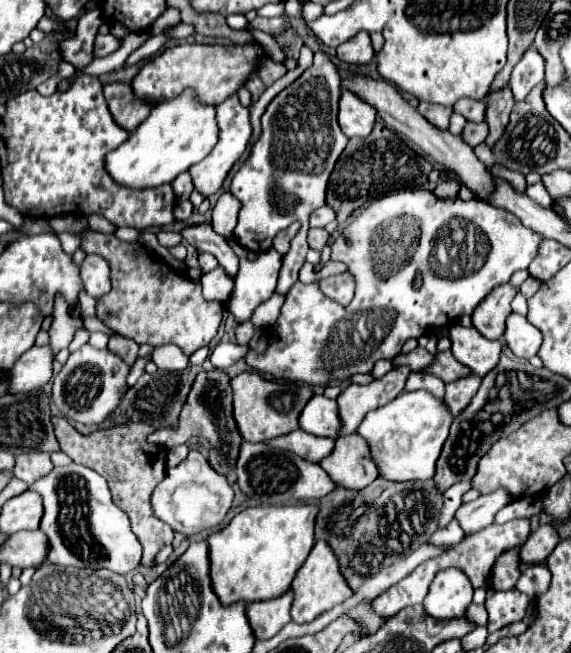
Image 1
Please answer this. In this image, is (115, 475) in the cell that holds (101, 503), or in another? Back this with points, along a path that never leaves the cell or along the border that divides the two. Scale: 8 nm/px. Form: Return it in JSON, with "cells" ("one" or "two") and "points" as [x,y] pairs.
{"cells":"two","points":[[73,462],[93,469],[106,479],[114,505],[128,515],[132,531],[142,544],[143,555],[140,561],[141,565]]}

